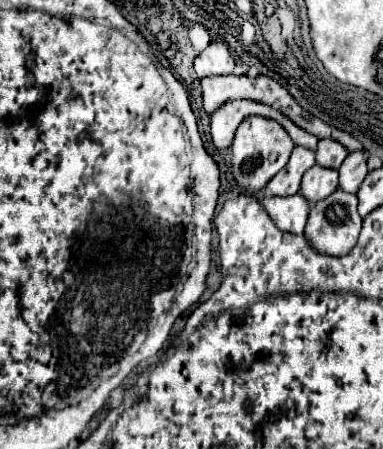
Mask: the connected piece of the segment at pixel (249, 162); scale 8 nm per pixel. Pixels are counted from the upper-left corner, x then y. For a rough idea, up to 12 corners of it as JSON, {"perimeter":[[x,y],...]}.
{"perimeter":[[247,116],[233,176],[253,192],[287,166],[295,144],[275,120]]}

